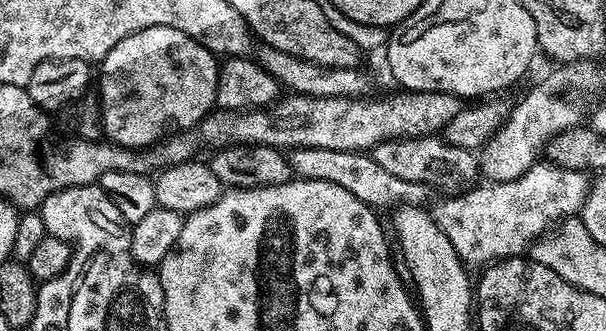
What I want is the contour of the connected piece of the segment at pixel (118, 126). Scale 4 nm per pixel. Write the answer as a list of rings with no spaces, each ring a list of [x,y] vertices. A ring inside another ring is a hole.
[[[145,27],[117,43],[97,69],[97,88],[101,111],[104,113],[103,132],[106,140],[137,149],[154,144],[168,131],[188,129],[216,108],[217,79],[220,62],[197,39],[177,31],[177,27]]]

